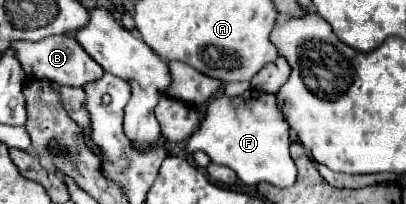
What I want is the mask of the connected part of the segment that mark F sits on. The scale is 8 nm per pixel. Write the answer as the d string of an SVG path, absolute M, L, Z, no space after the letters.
M247 91L239 97L215 97L207 105L199 129L191 135L187 151L205 151L213 163L231 167L245 185L265 181L277 187L291 187L297 179L297 169L289 155L289 141L289 125L285 125L275 95Z

